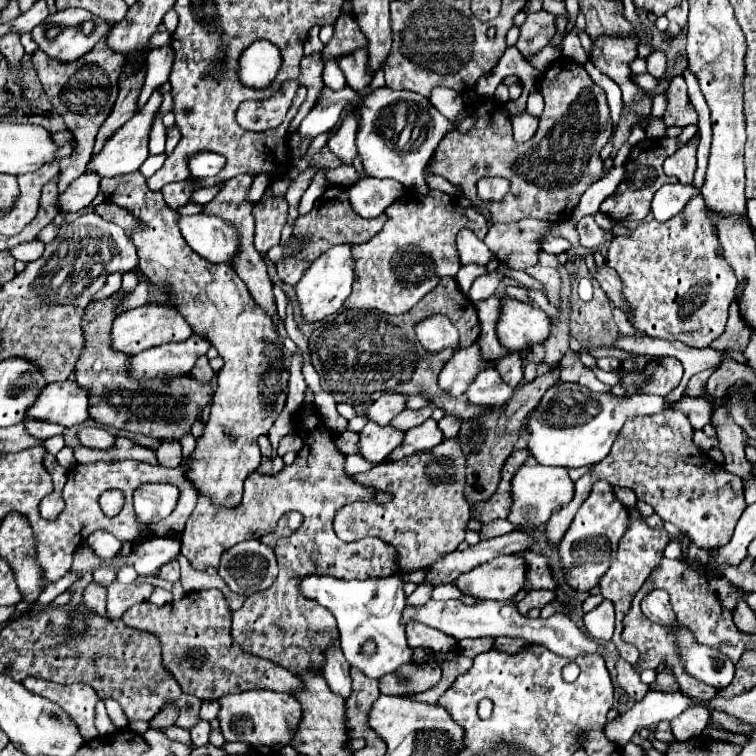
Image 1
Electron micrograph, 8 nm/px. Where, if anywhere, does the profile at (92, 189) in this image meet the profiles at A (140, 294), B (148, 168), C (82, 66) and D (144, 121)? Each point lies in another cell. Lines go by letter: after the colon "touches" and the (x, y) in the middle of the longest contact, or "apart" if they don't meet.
A: apart
B: apart
C: touches (72, 182)
D: touches (94, 172)

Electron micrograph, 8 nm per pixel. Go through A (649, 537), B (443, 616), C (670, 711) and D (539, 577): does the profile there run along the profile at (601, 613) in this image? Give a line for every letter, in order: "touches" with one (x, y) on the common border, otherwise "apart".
A: touches (614, 615)
B: touches (591, 636)
C: apart
D: apart

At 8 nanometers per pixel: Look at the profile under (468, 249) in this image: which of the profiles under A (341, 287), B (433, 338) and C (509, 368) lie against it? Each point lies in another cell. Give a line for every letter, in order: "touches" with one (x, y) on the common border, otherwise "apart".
A: apart
B: apart
C: apart

